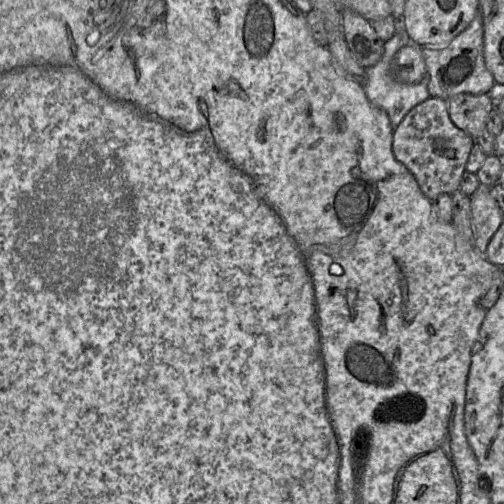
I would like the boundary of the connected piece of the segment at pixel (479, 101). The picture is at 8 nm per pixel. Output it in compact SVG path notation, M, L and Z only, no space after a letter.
M460 93L447 100L447 110L456 127L476 139L486 129L493 100L489 94Z

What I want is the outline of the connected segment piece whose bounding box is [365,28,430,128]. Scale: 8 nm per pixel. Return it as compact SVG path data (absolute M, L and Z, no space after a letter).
M405 28L385 42L384 53L381 60L374 66L366 69L367 83L365 84L366 95L369 100L379 108L383 109L393 126L397 127L406 114L417 104L430 98L427 89L426 78L418 83L406 84L396 81L391 75L391 67L394 65L394 58L400 48L412 43Z

